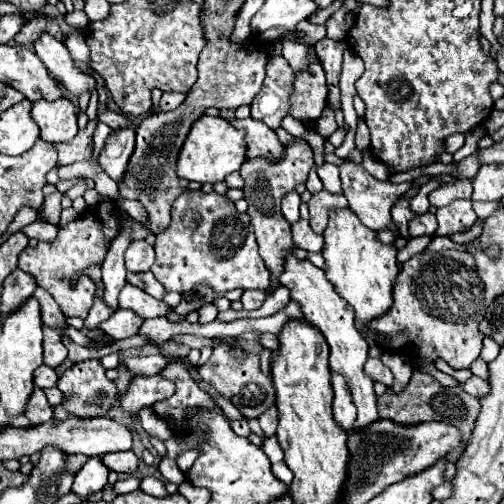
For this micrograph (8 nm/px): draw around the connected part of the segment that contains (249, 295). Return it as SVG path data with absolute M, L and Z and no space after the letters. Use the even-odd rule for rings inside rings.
M246 289L240 297L242 305L248 309L248 311L254 311L254 309L260 309L262 303L266 299L266 291L260 291L260 289Z

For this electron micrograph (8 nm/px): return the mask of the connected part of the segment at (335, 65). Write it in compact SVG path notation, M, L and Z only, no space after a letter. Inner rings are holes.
M328 37L320 39L316 45L316 57L326 73L326 83L328 83L328 105L332 109L340 107L340 89L338 89L338 77L342 71L342 53L346 45L342 41L332 41Z

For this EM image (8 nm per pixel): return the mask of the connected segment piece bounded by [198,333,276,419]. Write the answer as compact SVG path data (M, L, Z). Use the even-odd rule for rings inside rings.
M244 333L238 337L238 343L234 347L228 347L228 345L218 345L214 347L214 353L212 357L208 359L208 363L204 367L200 367L200 377L204 381L208 381L210 385L214 385L226 399L230 399L238 411L244 415L244 417L260 417L268 407L274 405L276 401L276 391L274 391L274 383L272 383L272 377L270 375L264 375L260 371L260 351L262 351L262 345L256 341L260 333ZM232 349L242 349L246 351L248 355L240 361L232 359L230 351Z

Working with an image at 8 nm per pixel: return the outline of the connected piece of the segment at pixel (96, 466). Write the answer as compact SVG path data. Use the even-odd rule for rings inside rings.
M90 457L84 467L76 473L74 485L72 485L72 493L80 495L80 497L88 497L90 493L96 493L104 487L108 477L108 469L104 467L100 457Z

